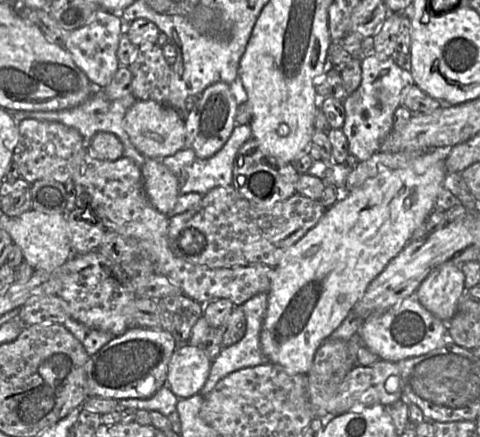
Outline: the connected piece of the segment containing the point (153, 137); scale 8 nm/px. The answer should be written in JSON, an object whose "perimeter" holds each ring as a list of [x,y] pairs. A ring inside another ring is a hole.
{"perimeter":[[[136,100],[125,113],[123,128],[131,143],[146,158],[160,160],[175,154],[187,145],[184,116],[168,104]]]}

